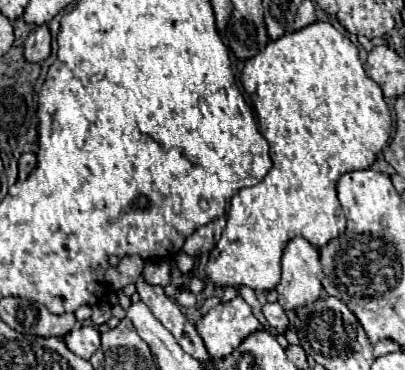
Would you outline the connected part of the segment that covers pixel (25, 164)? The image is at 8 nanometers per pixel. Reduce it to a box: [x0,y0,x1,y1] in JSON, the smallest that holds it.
[18,153,38,179]

